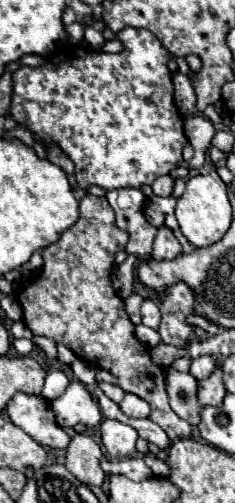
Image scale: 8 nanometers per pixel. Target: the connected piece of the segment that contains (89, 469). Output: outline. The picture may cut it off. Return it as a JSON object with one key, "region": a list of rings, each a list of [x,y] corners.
{"region":[[[76,434],[66,448],[66,468],[88,486],[102,486],[106,474],[100,468],[102,450],[86,434]]]}

